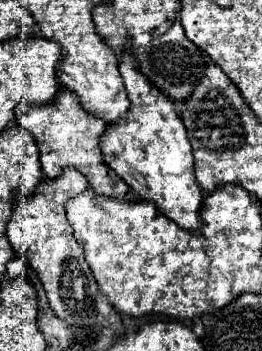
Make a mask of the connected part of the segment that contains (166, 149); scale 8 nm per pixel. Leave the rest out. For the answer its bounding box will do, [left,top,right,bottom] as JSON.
[101,54,203,230]

